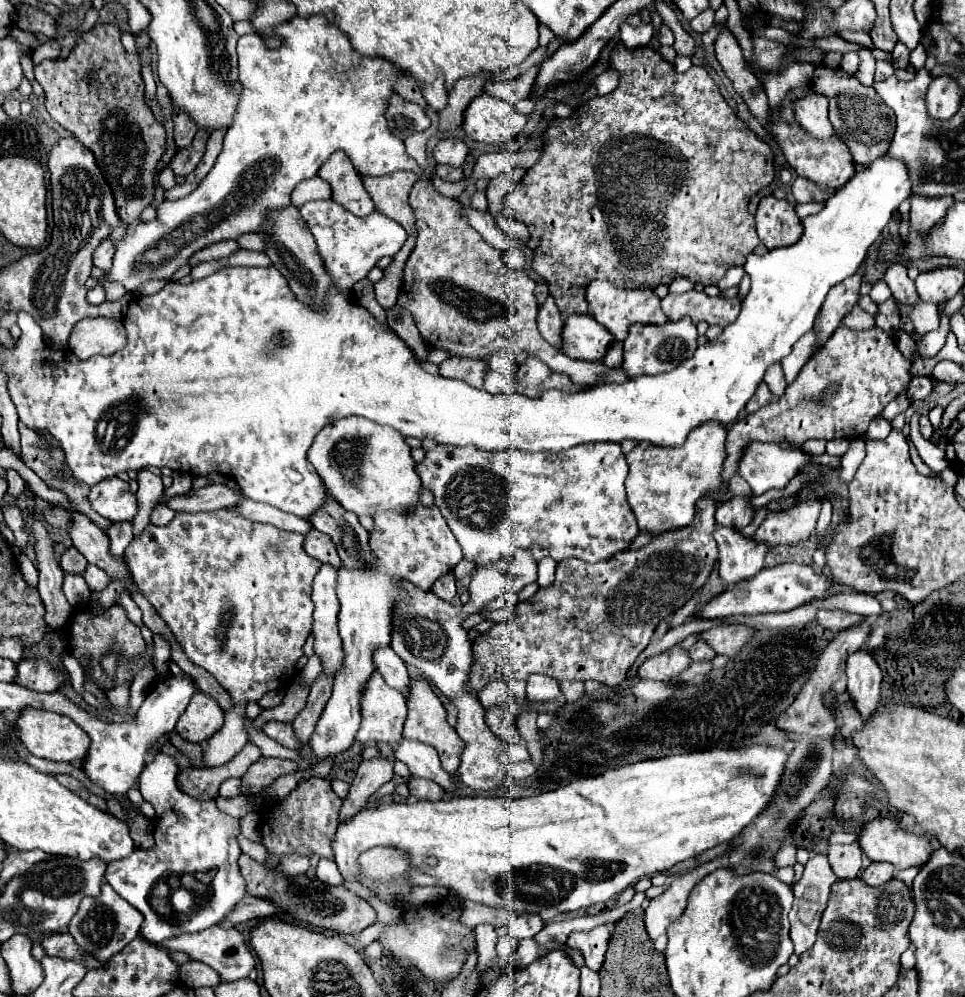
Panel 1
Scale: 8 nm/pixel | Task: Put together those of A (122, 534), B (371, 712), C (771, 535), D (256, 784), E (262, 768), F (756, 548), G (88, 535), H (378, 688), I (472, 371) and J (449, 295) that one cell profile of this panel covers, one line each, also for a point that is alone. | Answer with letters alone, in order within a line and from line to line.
A
B H
C
D E
F
G
I
J

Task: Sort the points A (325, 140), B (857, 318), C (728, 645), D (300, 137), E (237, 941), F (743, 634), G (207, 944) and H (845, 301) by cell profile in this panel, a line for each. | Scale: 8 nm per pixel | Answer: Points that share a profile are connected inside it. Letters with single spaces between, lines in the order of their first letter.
A D
B
C F
E G
H

